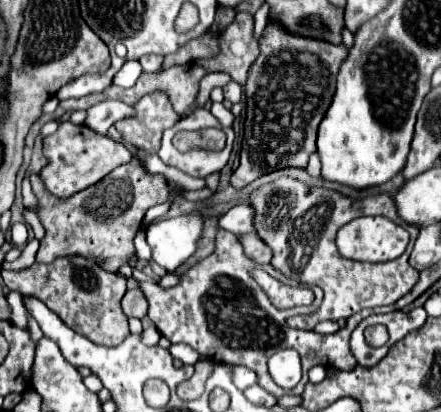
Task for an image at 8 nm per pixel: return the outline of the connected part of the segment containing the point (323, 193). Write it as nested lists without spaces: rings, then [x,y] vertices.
[[[281,176],[275,182],[263,184],[251,192],[249,204],[255,212],[253,226],[257,236],[273,250],[271,266],[285,274],[291,280],[301,284],[317,284],[323,290],[321,308],[307,316],[289,318],[289,326],[301,330],[313,330],[321,320],[343,320],[349,318],[363,308],[387,306],[403,298],[415,282],[419,280],[419,272],[409,266],[409,254],[413,250],[413,242],[419,234],[417,226],[405,224],[405,230],[411,234],[411,246],[403,252],[403,256],[383,262],[383,264],[361,264],[349,258],[339,256],[335,246],[337,230],[359,216],[381,214],[381,216],[397,216],[395,202],[387,194],[367,196],[363,200],[353,200],[335,190],[321,186],[307,186],[301,180]]]

